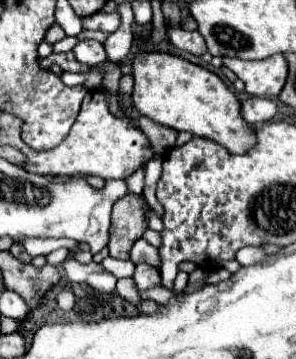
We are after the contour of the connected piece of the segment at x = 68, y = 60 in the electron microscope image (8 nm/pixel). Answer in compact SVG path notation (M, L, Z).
M52 52L48 58L44 58L44 60L40 60L44 66L54 66L54 64L58 64L60 68L64 68L66 72L86 72L86 70L90 70L88 66L82 66L76 58L74 58L74 54L72 52L66 52L66 54L56 54L56 52Z

